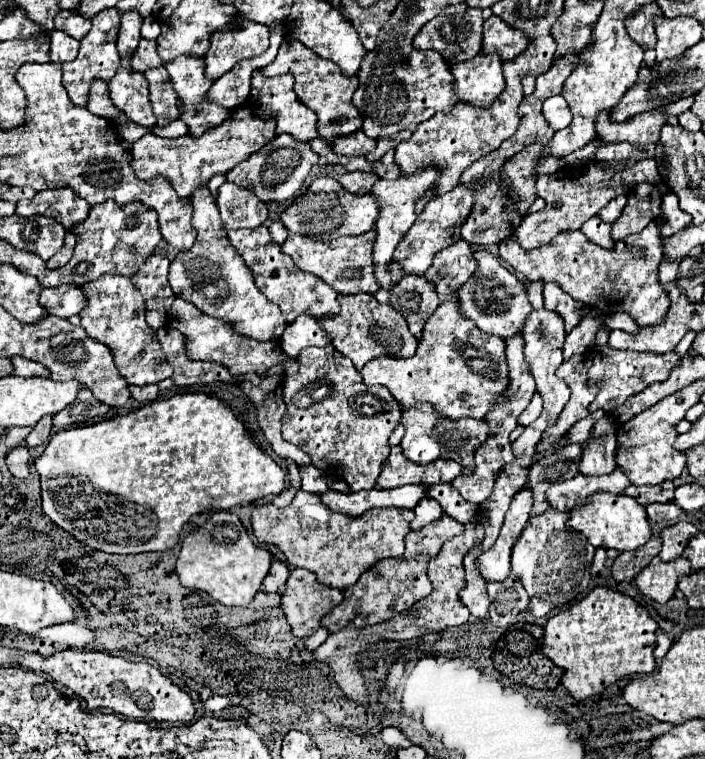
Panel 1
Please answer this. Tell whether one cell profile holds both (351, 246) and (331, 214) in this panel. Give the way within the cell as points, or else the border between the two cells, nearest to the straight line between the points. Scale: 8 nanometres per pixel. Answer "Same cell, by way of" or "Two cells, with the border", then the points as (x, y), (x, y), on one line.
Two cells, with the border (288, 234), (303, 234), (309, 239), (328, 243), (338, 240), (338, 238), (363, 235), (363, 233), (375, 230)

